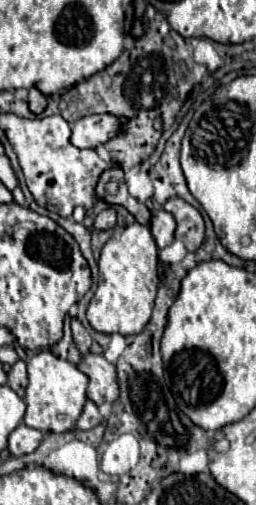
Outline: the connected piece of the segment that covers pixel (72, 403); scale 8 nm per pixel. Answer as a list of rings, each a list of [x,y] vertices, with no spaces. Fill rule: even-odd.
[[[40,351],[28,361],[28,387],[26,387],[26,415],[24,423],[38,431],[64,433],[70,431],[82,413],[86,403],[88,377],[78,371],[76,365],[52,355],[50,351]]]

